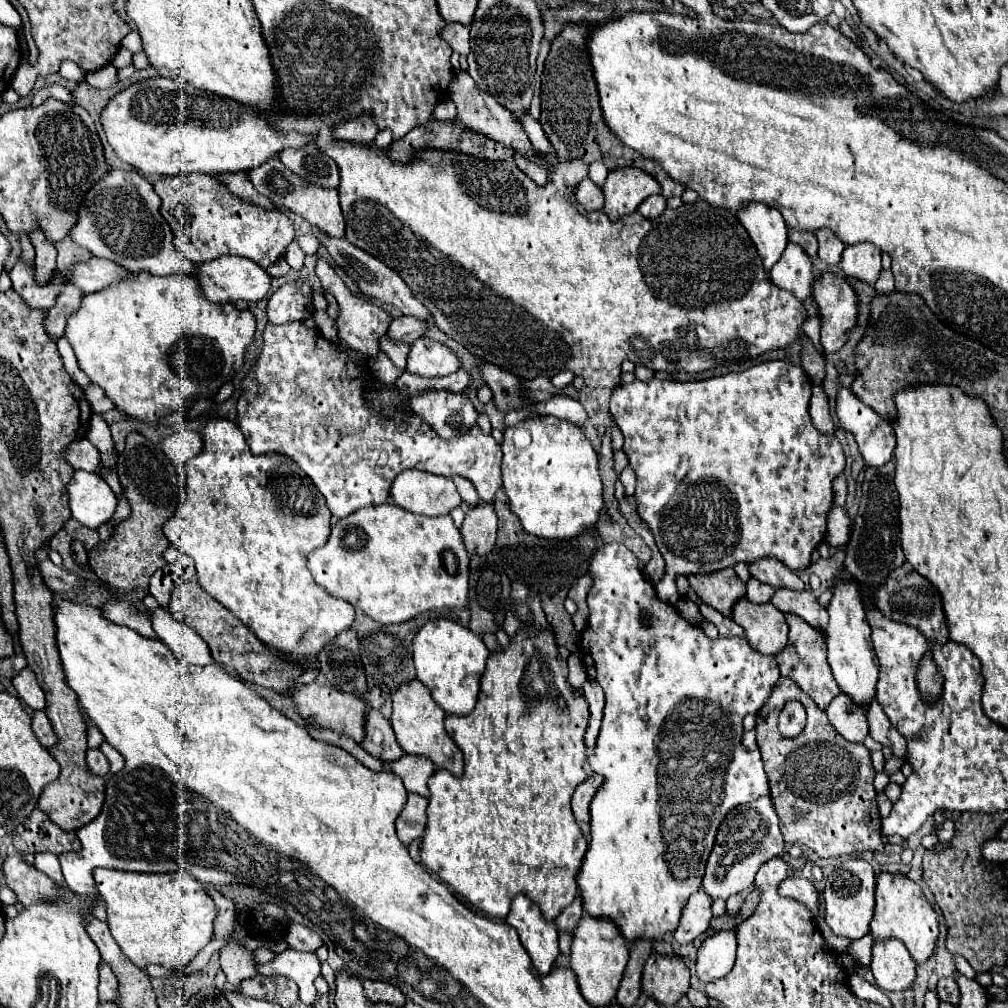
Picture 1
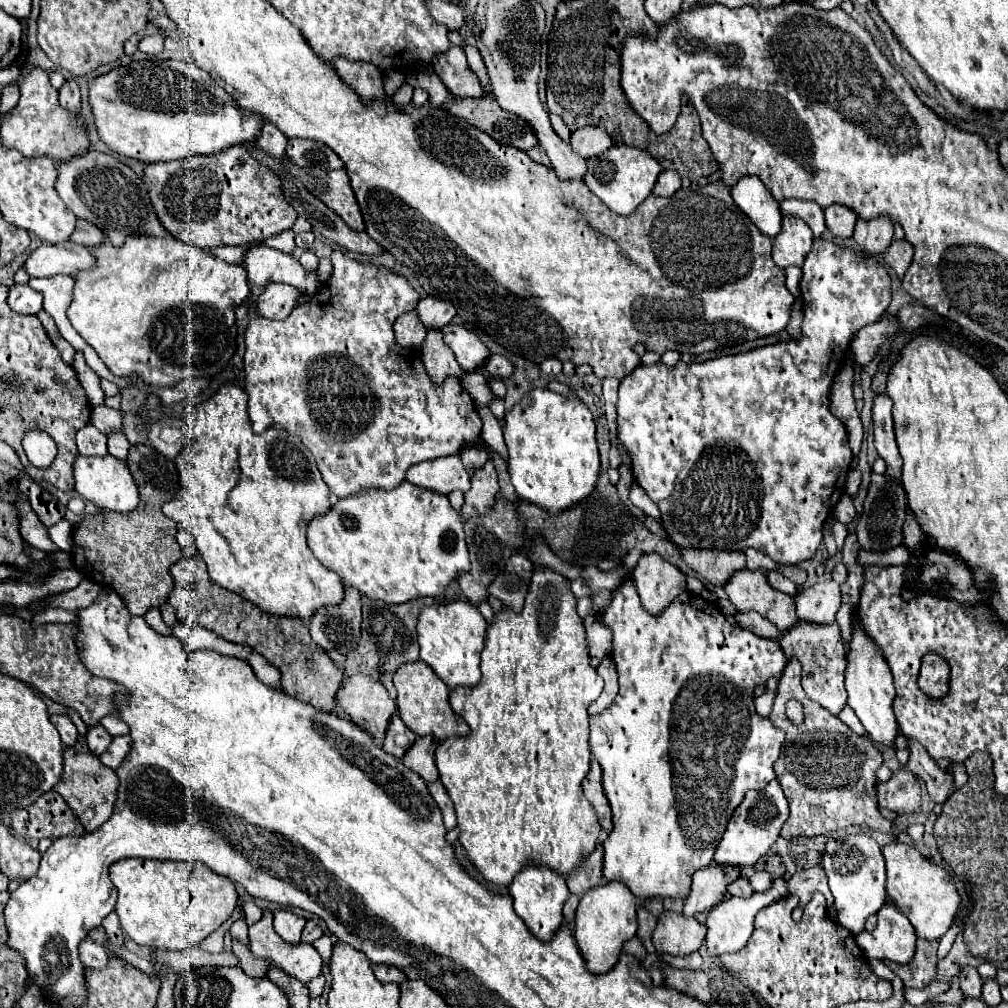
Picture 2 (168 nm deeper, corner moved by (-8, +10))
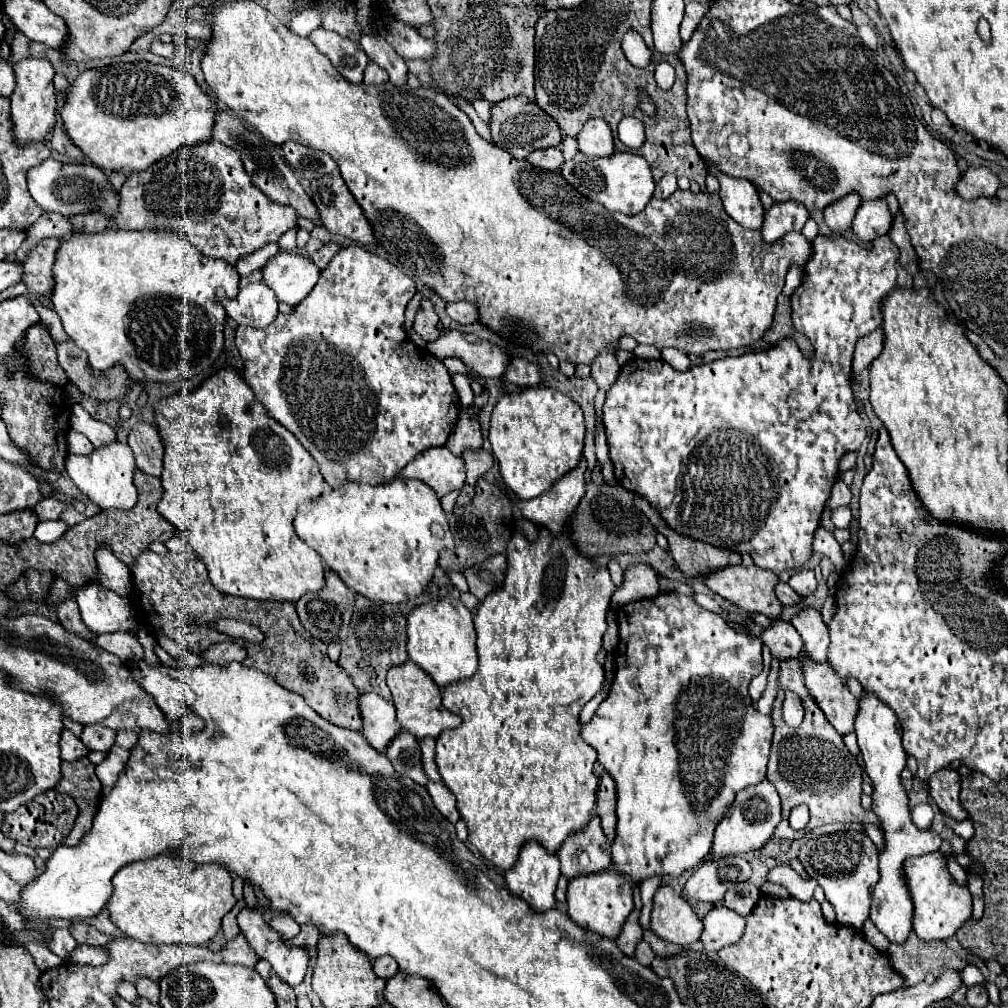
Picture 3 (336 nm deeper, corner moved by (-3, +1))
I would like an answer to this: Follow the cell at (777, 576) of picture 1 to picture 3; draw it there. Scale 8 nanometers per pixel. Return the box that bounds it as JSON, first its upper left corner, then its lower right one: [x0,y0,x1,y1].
[788,570,818,596]

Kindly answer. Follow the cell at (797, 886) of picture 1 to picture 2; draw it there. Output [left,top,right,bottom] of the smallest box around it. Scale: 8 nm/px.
[705,879,787,955]

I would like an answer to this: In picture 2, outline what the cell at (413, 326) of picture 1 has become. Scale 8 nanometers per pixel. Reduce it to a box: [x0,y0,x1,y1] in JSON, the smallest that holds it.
[419,297,457,327]

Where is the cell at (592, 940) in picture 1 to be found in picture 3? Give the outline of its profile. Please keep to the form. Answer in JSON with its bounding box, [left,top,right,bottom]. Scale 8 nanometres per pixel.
[568,868,632,940]

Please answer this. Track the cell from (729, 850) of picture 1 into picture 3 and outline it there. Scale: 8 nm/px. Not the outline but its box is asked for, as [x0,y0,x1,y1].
[712,780,782,856]

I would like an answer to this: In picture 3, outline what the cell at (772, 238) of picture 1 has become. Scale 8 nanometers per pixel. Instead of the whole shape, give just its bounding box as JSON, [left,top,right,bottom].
[710,166,764,230]

